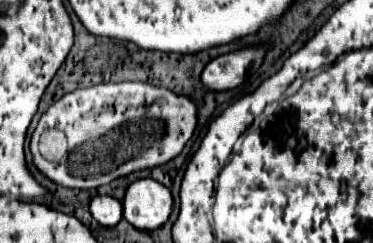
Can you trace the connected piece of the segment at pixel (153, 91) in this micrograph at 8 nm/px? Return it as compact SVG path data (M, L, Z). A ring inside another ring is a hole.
M103 83L63 95L39 119L31 139L35 167L63 187L95 189L135 171L153 169L173 161L193 137L197 103L151 83ZM57 127L69 139L67 155L53 163L41 157L37 143L45 129Z

